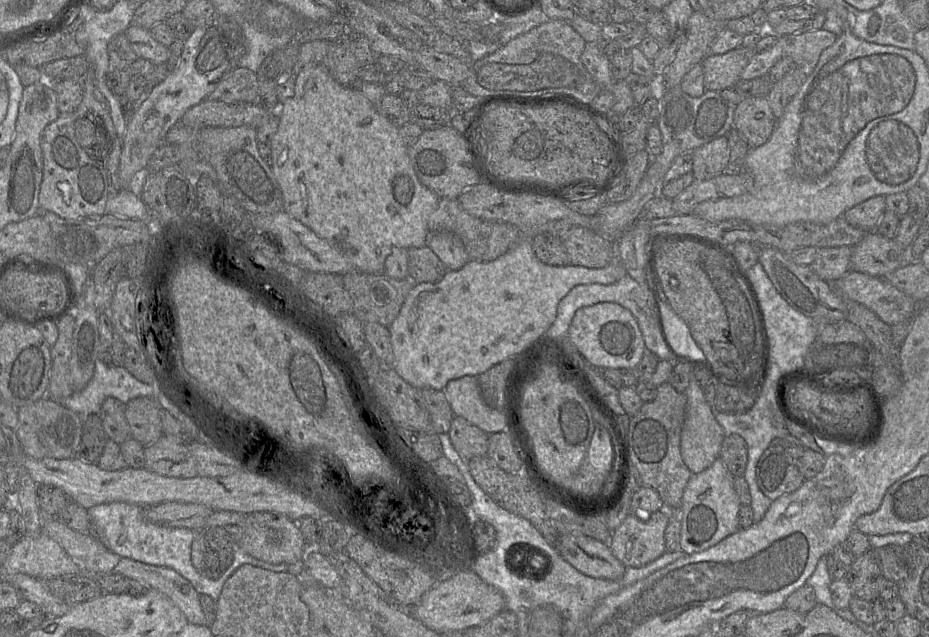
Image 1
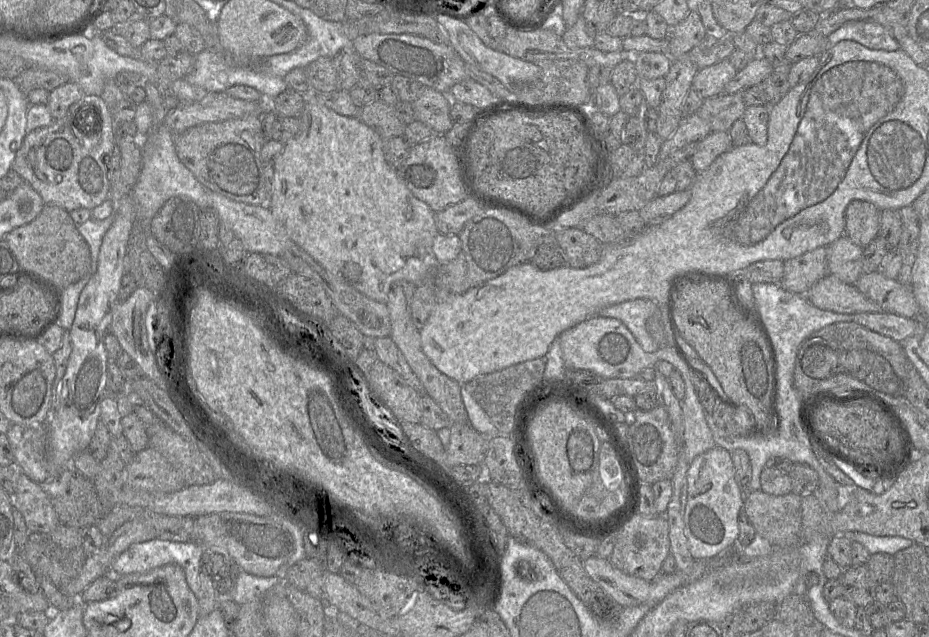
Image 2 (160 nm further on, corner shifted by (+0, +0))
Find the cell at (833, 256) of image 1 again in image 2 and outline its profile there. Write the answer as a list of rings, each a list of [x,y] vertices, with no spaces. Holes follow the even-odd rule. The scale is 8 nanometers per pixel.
[[[818,247],[784,261],[784,274],[779,284],[789,292],[805,294],[827,274],[827,247]]]

